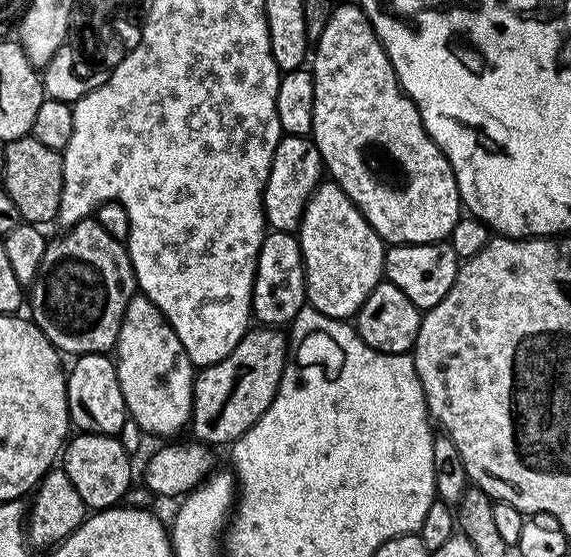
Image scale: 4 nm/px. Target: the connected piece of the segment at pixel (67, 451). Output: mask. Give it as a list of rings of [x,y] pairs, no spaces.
[[[76,432],[61,453],[61,467],[69,475],[69,483],[77,487],[77,495],[88,510],[98,511],[118,506],[131,485],[132,458],[119,442],[118,436]]]

